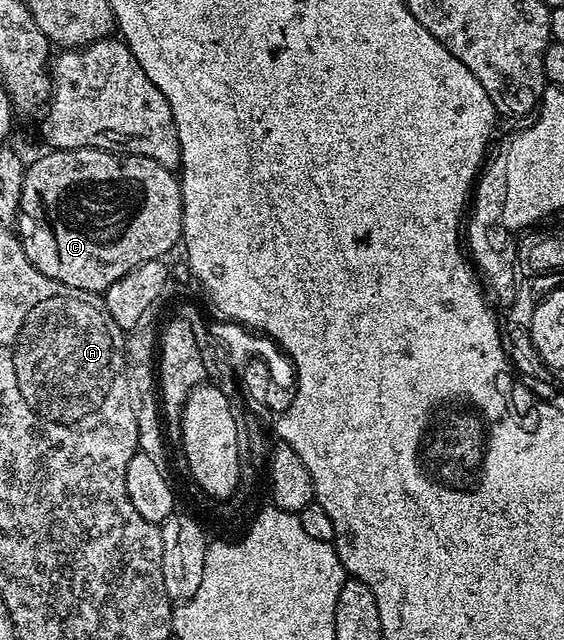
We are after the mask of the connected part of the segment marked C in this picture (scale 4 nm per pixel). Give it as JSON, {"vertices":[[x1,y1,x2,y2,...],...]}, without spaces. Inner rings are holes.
{"vertices":[[91,148,83,150,49,149,47,153,42,155,37,162,29,161,27,163,24,172,24,183,22,184,22,196,20,197,20,213,18,215,20,243,30,260,30,264,34,264,34,268,38,268,38,272,50,276,50,280,70,284,70,288,103,292,110,288,110,284,114,284,114,280,126,276,126,272,130,272,147,262,163,259,165,257,163,254,168,254,175,246,179,247,181,245,184,232,184,201,180,191,180,179,173,171,167,170,162,164,158,164,149,158,143,158,137,154,125,156,110,150,94,150]]}

